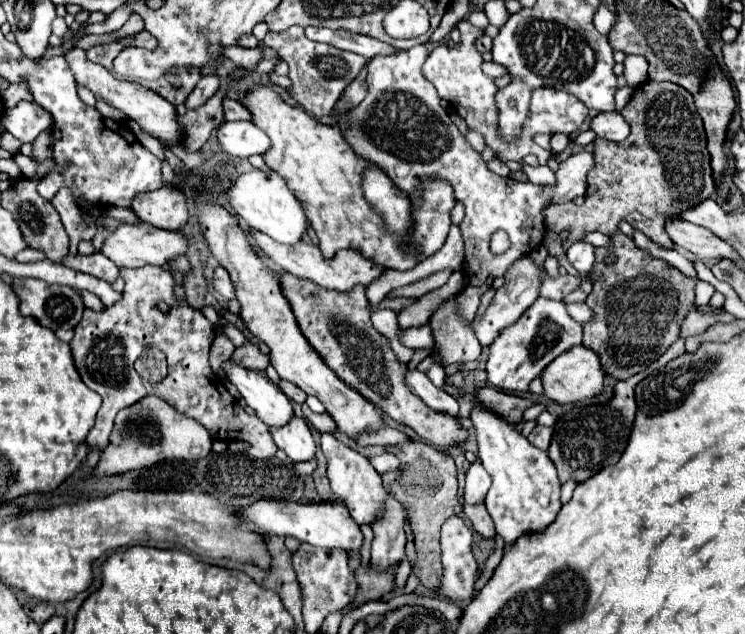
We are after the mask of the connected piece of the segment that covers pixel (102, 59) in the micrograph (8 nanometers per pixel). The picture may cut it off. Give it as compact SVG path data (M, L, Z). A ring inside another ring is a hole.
M110 42L110 44L102 44L102 46L94 46L90 50L86 50L88 60L104 66L108 70L108 54L118 54L120 50L124 50L124 44L118 42Z

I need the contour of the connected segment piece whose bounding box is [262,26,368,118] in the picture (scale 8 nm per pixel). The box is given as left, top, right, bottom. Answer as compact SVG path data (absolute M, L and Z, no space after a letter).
M292 26L284 32L268 32L262 40L268 48L274 48L278 56L290 66L288 78L292 80L290 96L312 116L322 118L332 112L338 98L342 96L344 88L358 76L358 72L368 64L364 56L358 56L354 52L344 52L338 48L332 48L328 44L312 42L304 36L304 30L300 26Z

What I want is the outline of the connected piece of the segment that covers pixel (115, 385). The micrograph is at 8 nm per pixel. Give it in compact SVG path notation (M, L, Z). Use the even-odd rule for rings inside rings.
M144 266L134 270L120 268L120 278L124 278L126 282L122 298L100 312L84 308L84 316L74 328L76 336L70 342L74 364L84 384L102 396L96 424L88 434L88 446L104 450L118 410L132 406L144 396L154 394L166 400L178 412L200 422L214 440L244 442L248 446L244 450L248 456L272 458L278 446L266 430L266 424L262 424L256 416L248 416L210 368L208 352L214 340L214 326L202 316L200 310L194 310L184 300L178 302L174 298L172 274L158 266ZM158 300L170 304L170 314L162 314L156 308ZM136 342L154 342L154 348L166 354L168 376L162 382L150 384L134 370L134 362L138 358Z

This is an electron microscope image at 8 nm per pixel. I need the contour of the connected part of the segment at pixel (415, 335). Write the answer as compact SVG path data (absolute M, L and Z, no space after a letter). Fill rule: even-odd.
M430 320L422 326L412 326L402 330L400 342L406 348L432 348L432 328L430 328Z

